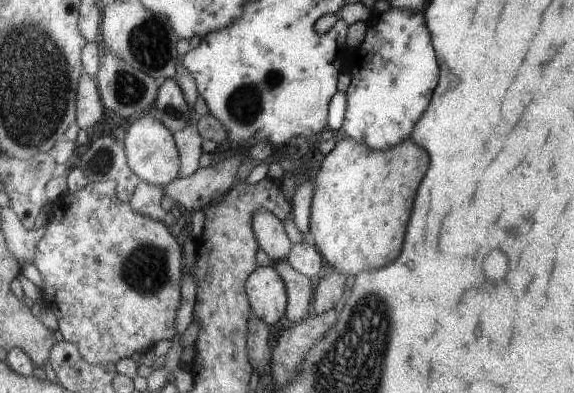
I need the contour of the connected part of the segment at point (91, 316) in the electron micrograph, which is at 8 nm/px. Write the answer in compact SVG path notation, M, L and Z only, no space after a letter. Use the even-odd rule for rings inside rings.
M107 180L103 183L89 182L81 190L74 193L64 193L55 200L47 211L47 224L43 228L42 236L36 243L33 256L33 265L38 269L42 277L40 288L42 306L54 314L57 320L57 330L64 341L71 342L80 353L80 356L91 365L105 365L116 363L120 358L130 358L134 352L142 352L154 346L154 342L170 341L174 336L174 314L180 300L180 281L182 276L182 252L180 246L174 242L174 238L168 234L164 224L152 220L147 216L132 212L128 203L118 200L115 195L115 180Z

